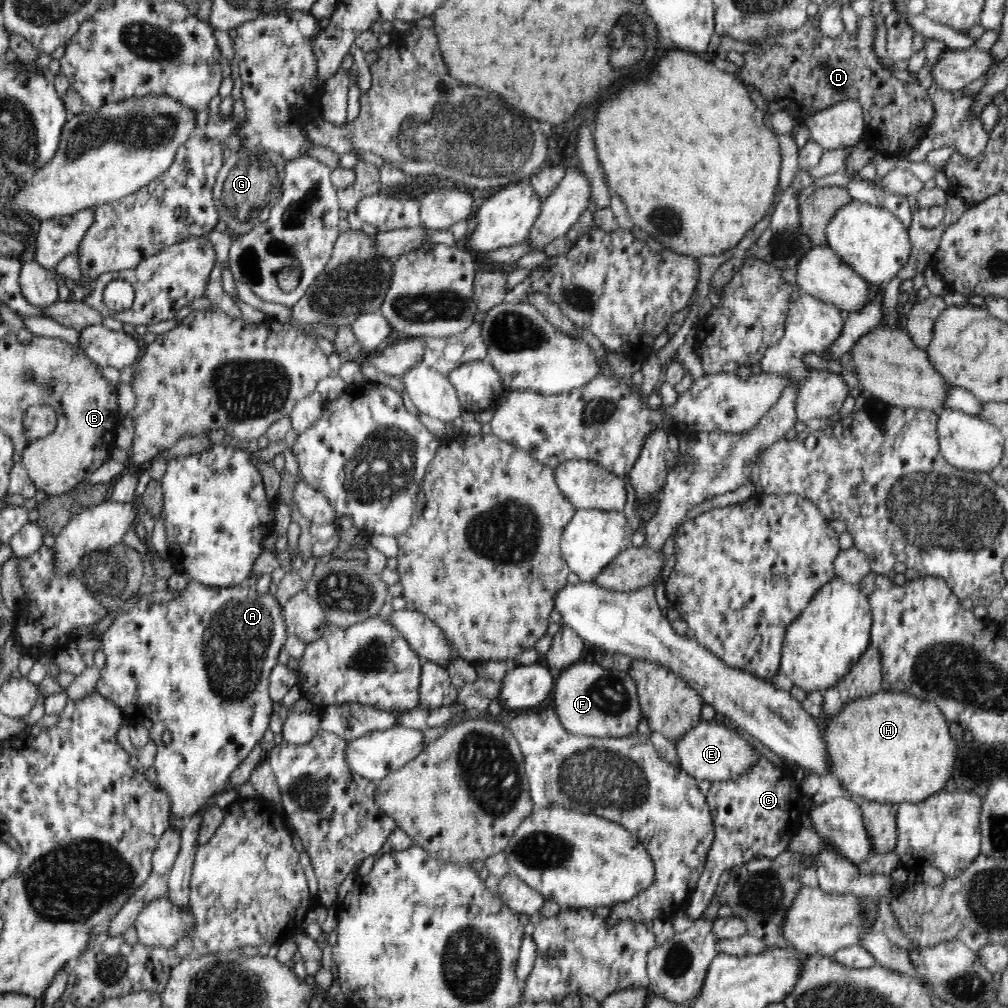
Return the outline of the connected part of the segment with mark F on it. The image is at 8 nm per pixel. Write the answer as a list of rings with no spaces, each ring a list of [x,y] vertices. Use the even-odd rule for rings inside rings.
[[[575,663],[566,667],[554,684],[554,708],[566,731],[587,737],[625,737],[636,733],[642,711],[638,689],[630,673],[606,670],[596,663]]]

